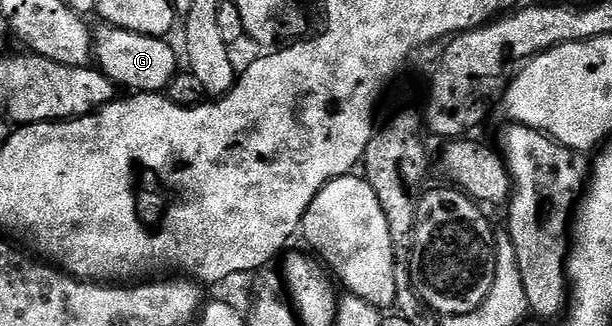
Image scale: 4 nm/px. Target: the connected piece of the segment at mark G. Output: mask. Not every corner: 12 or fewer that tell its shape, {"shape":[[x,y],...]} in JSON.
{"shape":[[99,26],[98,67],[120,89],[159,94],[181,65],[166,39]]}

